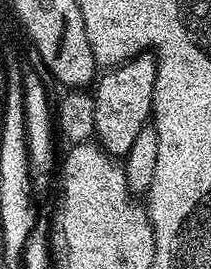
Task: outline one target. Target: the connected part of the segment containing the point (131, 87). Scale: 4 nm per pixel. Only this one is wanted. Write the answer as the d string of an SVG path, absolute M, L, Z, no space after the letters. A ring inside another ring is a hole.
M149 52L137 54L119 66L106 69L96 79L91 90L95 104L93 132L101 149L114 156L123 156L131 144L135 144L135 136L150 125L156 79L157 59Z

